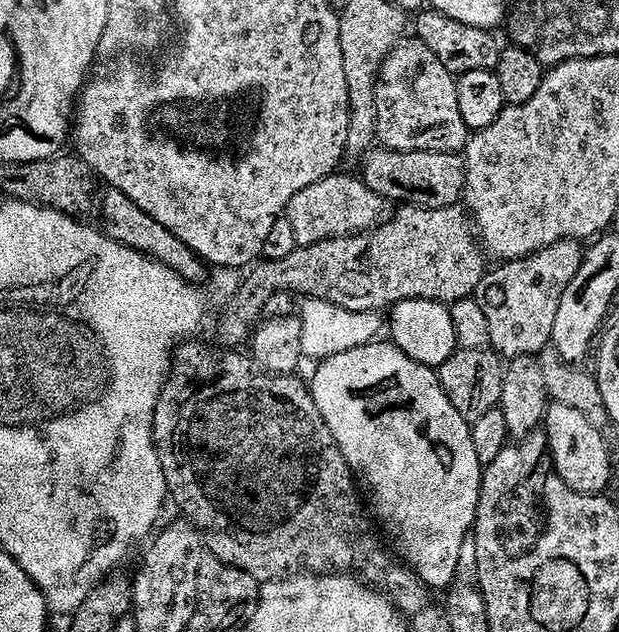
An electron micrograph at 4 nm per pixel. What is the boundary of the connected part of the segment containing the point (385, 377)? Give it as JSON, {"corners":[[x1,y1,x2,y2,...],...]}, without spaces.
{"corners":[[373,341,358,349,350,349,346,353,338,353,334,357,323,360,319,364,320,367,316,371,316,376,310,379,310,392,314,399,314,405,318,407,318,413,322,413,322,417,341,454,346,457,348,466,353,472,364,474,362,483,370,496,370,506,376,512,379,526,386,534,392,538,394,546,400,550,399,558,411,570,416,572,418,578,422,580,424,586,433,592,443,592,448,589,456,581,458,567,465,558,464,542,469,542,470,536,473,534,473,527,476,524,476,514,479,509,479,497,481,489,482,466,475,453,474,441,472,440,472,428,467,419,462,417,462,413,458,413,458,409,450,401,450,397,444,392,444,387,440,384,439,374,433,368,426,366,424,363,414,361,407,355,403,346,392,343,380,343,381,341]]}

